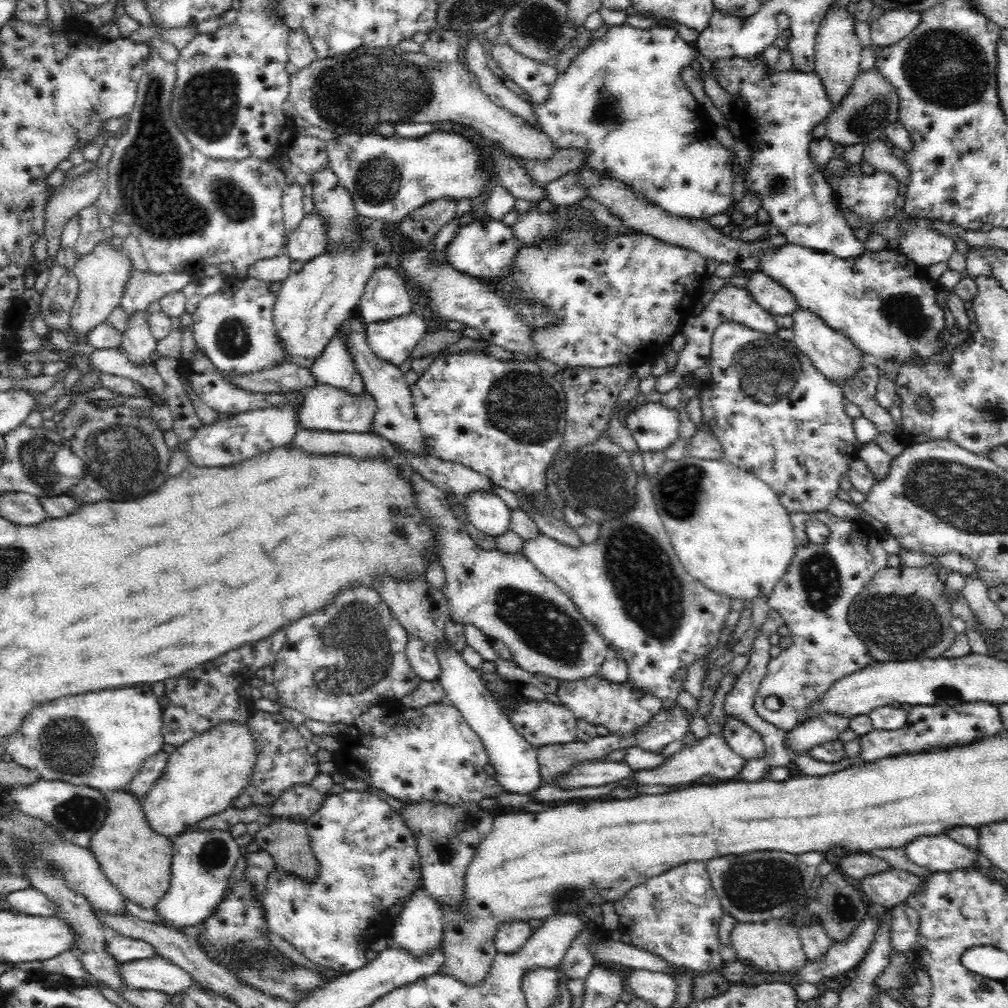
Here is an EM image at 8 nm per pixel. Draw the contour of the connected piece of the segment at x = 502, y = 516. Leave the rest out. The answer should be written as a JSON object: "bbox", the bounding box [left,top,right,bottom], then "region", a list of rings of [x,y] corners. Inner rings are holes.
{"bbox":[464,493,511,537],"region":[[[494,493],[468,494],[464,503],[468,521],[474,529],[491,537],[509,530],[511,509]]]}

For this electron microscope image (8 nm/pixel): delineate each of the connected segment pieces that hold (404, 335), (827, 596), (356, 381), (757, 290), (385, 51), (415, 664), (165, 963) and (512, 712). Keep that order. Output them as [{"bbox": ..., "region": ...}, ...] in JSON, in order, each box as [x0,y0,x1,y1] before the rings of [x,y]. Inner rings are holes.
[{"bbox":[366,313,426,368],"region":[[[415,313],[386,322],[366,323],[367,341],[372,352],[398,368],[407,368],[416,345],[425,337],[426,325]]]},{"bbox":[752,510,889,731],"region":[[[827,510],[814,514],[790,513],[789,517],[794,528],[796,542],[794,556],[785,573],[772,589],[768,605],[784,619],[793,643],[789,648],[782,650],[777,657],[770,659],[758,692],[754,694],[752,700],[752,709],[758,713],[758,716],[783,731],[801,725],[805,717],[809,716],[809,706],[816,704],[824,696],[824,692],[833,685],[833,682],[875,662],[870,657],[865,643],[854,634],[846,615],[848,615],[848,609],[853,599],[861,592],[862,586],[879,570],[887,567],[886,559],[889,556],[882,548],[882,540],[877,531],[862,521],[850,522],[847,519],[834,517],[828,514]],[[811,519],[816,519],[828,527],[830,535],[824,544],[814,544],[809,540],[806,534],[806,522]],[[767,696],[778,698],[780,702],[778,710],[770,710],[764,705]]]},{"bbox":[310,327,365,395],"region":[[[344,327],[331,338],[310,369],[320,384],[344,389],[351,395],[361,395],[365,384],[349,355],[348,339],[344,338],[346,332],[348,329]]]},{"bbox":[742,272,798,315],"region":[[[754,272],[747,274],[747,282],[742,289],[749,291],[754,301],[771,315],[790,314],[798,307],[792,293],[768,275]]]},{"bbox":[287,46,560,161],"region":[[[390,46],[361,47],[348,54],[332,58],[317,59],[303,70],[289,75],[289,94],[287,98],[294,102],[294,109],[306,123],[313,127],[330,130],[338,135],[371,134],[381,124],[428,122],[439,124],[450,120],[474,128],[483,137],[503,144],[511,154],[527,160],[547,161],[560,149],[548,139],[541,130],[534,129],[522,118],[515,117],[509,110],[496,106],[482,92],[474,74],[464,64],[457,62],[434,64],[422,52],[403,52],[399,47]]]},{"bbox":[405,636,440,680],"region":[[[410,636],[406,642],[405,653],[410,666],[421,680],[439,680],[440,663],[434,648],[421,638]]]},{"bbox":[117,955,195,995],"region":[[[159,955],[122,962],[117,967],[117,974],[126,987],[152,990],[167,995],[182,993],[195,984],[182,968]]]},{"bbox":[480,670,579,748],"region":[[[496,670],[494,672],[484,672],[480,674],[484,687],[490,691],[490,695],[495,698],[500,711],[508,717],[512,727],[519,732],[522,737],[534,748],[549,746],[552,744],[569,744],[577,741],[576,723],[579,721],[566,707],[559,703],[552,703],[545,700],[536,700],[526,697],[520,691],[524,685],[522,682],[511,682],[503,678]]]}]

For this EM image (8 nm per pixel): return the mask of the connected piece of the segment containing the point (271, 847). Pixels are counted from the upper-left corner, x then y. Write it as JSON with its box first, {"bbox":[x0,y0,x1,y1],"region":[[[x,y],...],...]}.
{"bbox":[254,819,320,880],"region":[[[282,819],[264,825],[255,834],[254,842],[272,855],[280,871],[306,880],[314,880],[319,873],[320,864],[304,822]]]}

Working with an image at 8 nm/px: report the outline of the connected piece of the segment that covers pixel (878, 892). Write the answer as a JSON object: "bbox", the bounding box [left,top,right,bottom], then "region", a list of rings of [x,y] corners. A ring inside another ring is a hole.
{"bbox":[859,866,924,908],"region":[[[891,866],[884,872],[860,878],[859,884],[862,889],[861,894],[866,894],[873,907],[893,908],[904,903],[914,892],[920,892],[924,888],[924,878]]]}

